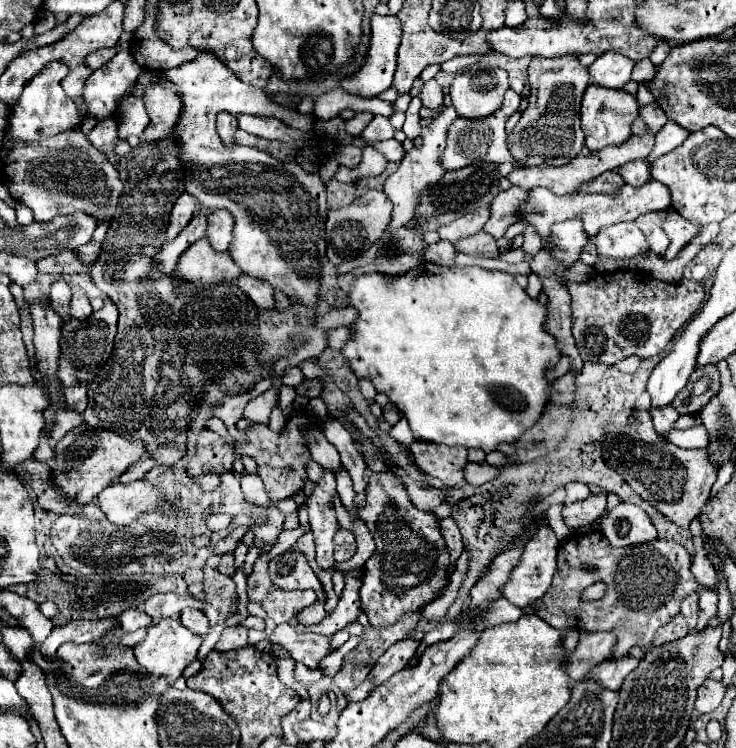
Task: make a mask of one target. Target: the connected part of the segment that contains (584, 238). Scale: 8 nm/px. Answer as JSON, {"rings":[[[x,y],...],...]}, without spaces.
{"rings":[[[578,218],[578,220],[564,220],[554,224],[544,248],[548,246],[552,258],[568,268],[580,260],[586,242],[588,242],[588,234],[582,226],[582,220]]]}

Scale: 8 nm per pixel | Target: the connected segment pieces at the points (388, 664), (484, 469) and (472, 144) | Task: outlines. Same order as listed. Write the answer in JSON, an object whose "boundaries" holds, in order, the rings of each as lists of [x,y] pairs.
{"boundaries":[[[[404,636],[396,644],[392,644],[376,662],[376,666],[370,672],[370,678],[376,680],[376,684],[382,684],[382,680],[388,680],[394,672],[406,668],[408,660],[414,656],[416,648],[420,646],[420,640],[414,636]]],[[[468,462],[464,468],[464,480],[472,486],[482,486],[498,476],[498,468],[486,462]]],[[[508,90],[502,102],[502,108],[494,114],[490,114],[488,118],[482,120],[466,120],[466,118],[456,118],[452,122],[452,126],[446,132],[446,150],[440,156],[440,164],[446,170],[458,170],[470,164],[480,164],[480,162],[512,162],[516,164],[514,158],[510,158],[510,152],[506,148],[506,132],[504,132],[504,124],[506,120],[512,116],[512,112],[520,106],[520,96],[514,90]]]]}

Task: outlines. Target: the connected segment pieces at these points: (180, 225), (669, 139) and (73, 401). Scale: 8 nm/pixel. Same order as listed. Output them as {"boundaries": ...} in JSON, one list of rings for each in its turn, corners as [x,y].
{"boundaries":[[[[182,194],[182,196],[176,200],[174,208],[172,208],[170,224],[168,224],[168,230],[166,230],[166,238],[168,238],[168,240],[176,238],[176,236],[186,228],[186,224],[194,218],[194,214],[198,214],[198,212],[200,212],[200,206],[198,206],[198,202],[194,200],[194,196]]],[[[668,122],[664,128],[662,128],[662,132],[656,136],[656,146],[654,146],[654,150],[650,152],[650,156],[648,156],[648,164],[652,164],[656,158],[660,158],[662,154],[666,154],[666,152],[670,152],[670,150],[674,150],[676,146],[680,146],[686,138],[688,138],[688,130],[684,130],[682,126],[678,126],[678,124],[674,124],[674,122]]],[[[78,382],[70,388],[64,388],[66,392],[66,404],[70,404],[70,408],[76,408],[76,412],[84,412],[86,404],[88,404],[88,382]]]]}

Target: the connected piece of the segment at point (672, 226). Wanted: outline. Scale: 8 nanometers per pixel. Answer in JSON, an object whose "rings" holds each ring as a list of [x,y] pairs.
{"rings":[[[674,210],[668,212],[668,216],[662,222],[662,228],[668,234],[668,238],[672,240],[670,248],[662,256],[664,260],[672,260],[690,242],[690,238],[700,232],[700,226],[690,224],[688,220],[682,220],[682,216],[678,216],[678,212],[674,212]]]}

